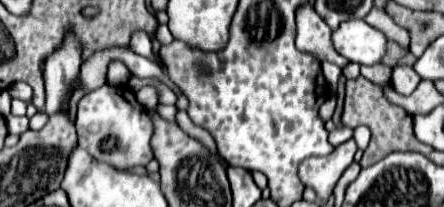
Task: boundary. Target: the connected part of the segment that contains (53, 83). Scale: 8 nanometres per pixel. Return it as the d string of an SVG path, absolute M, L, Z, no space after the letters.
M66 34L62 40L62 48L52 52L44 62L44 82L46 82L46 114L54 114L60 110L62 102L70 96L72 82L80 72L82 64L82 44Z

